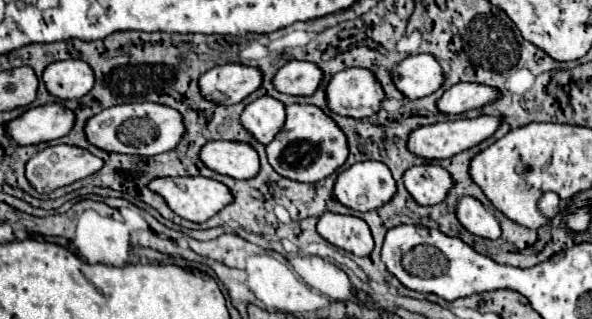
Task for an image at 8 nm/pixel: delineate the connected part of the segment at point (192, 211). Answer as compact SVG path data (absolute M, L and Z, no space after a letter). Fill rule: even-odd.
M156 177L148 187L158 193L176 215L194 223L208 221L232 201L226 185L206 177Z

